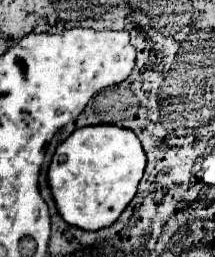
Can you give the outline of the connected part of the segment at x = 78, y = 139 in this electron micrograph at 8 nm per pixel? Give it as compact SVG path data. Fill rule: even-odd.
M116 125L76 129L58 145L48 169L48 185L60 217L84 231L112 225L136 195L144 167L146 153L132 131Z

